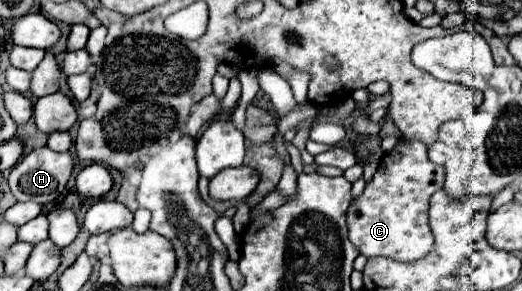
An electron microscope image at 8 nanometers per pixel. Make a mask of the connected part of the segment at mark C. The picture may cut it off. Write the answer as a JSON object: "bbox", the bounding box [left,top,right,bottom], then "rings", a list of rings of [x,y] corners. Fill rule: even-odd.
{"bbox":[348,139,444,261],"rings":[[[400,139],[396,147],[382,157],[374,179],[366,185],[364,193],[348,209],[350,241],[366,257],[384,255],[384,257],[394,257],[398,261],[420,259],[434,245],[434,237],[428,225],[428,199],[432,197],[432,193],[440,191],[442,187],[444,187],[444,167],[428,159],[428,147],[422,141]]]}

